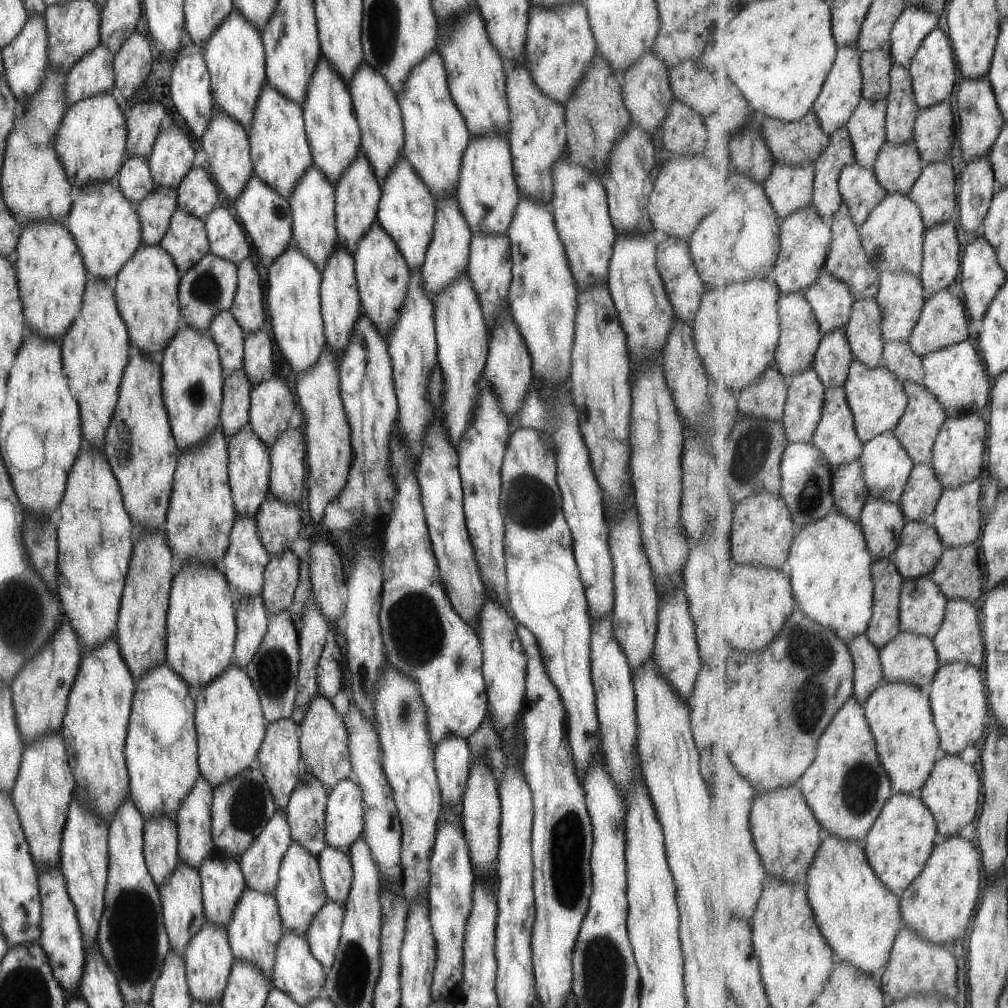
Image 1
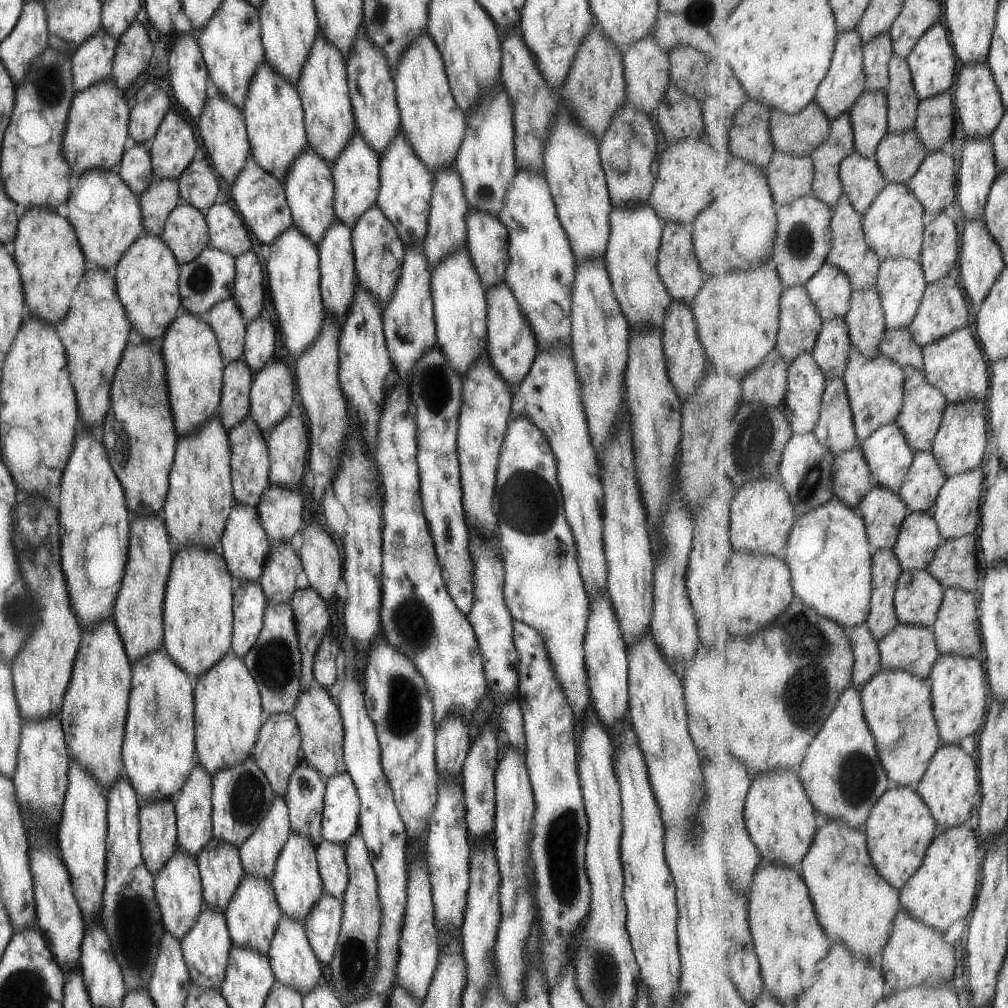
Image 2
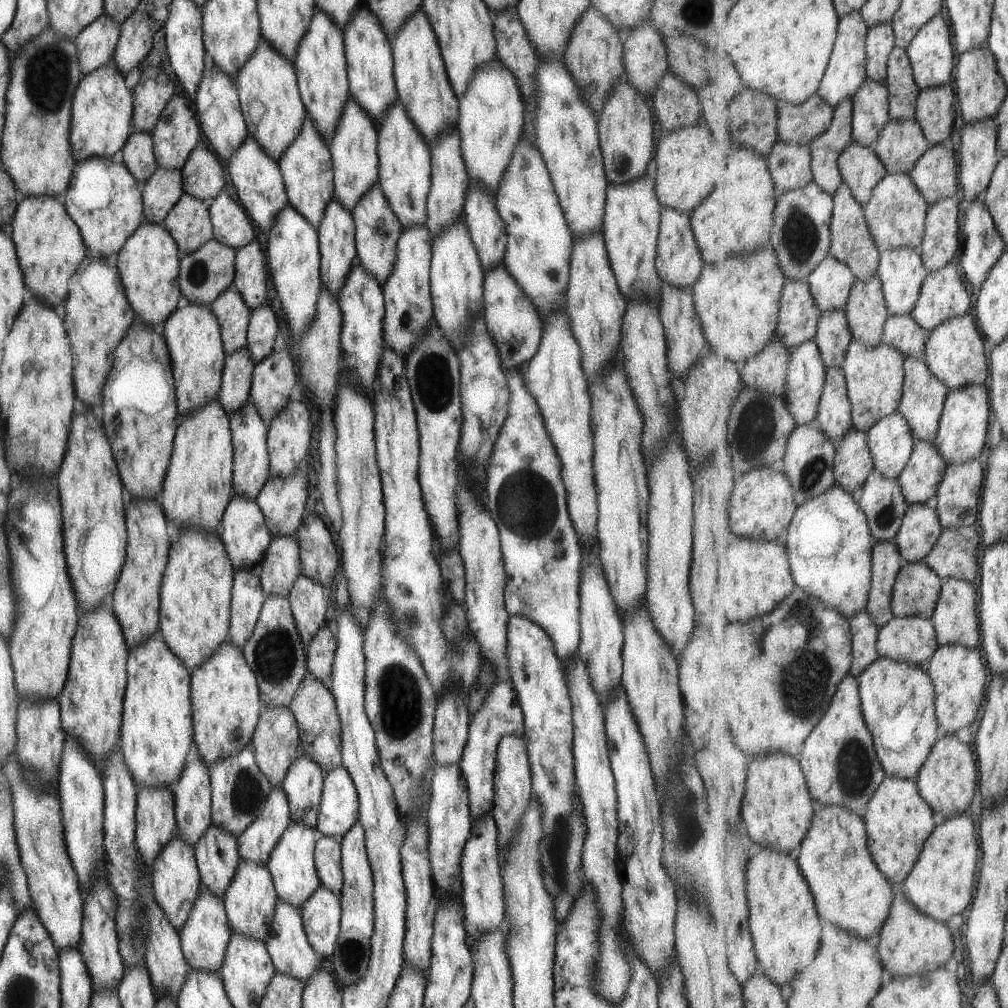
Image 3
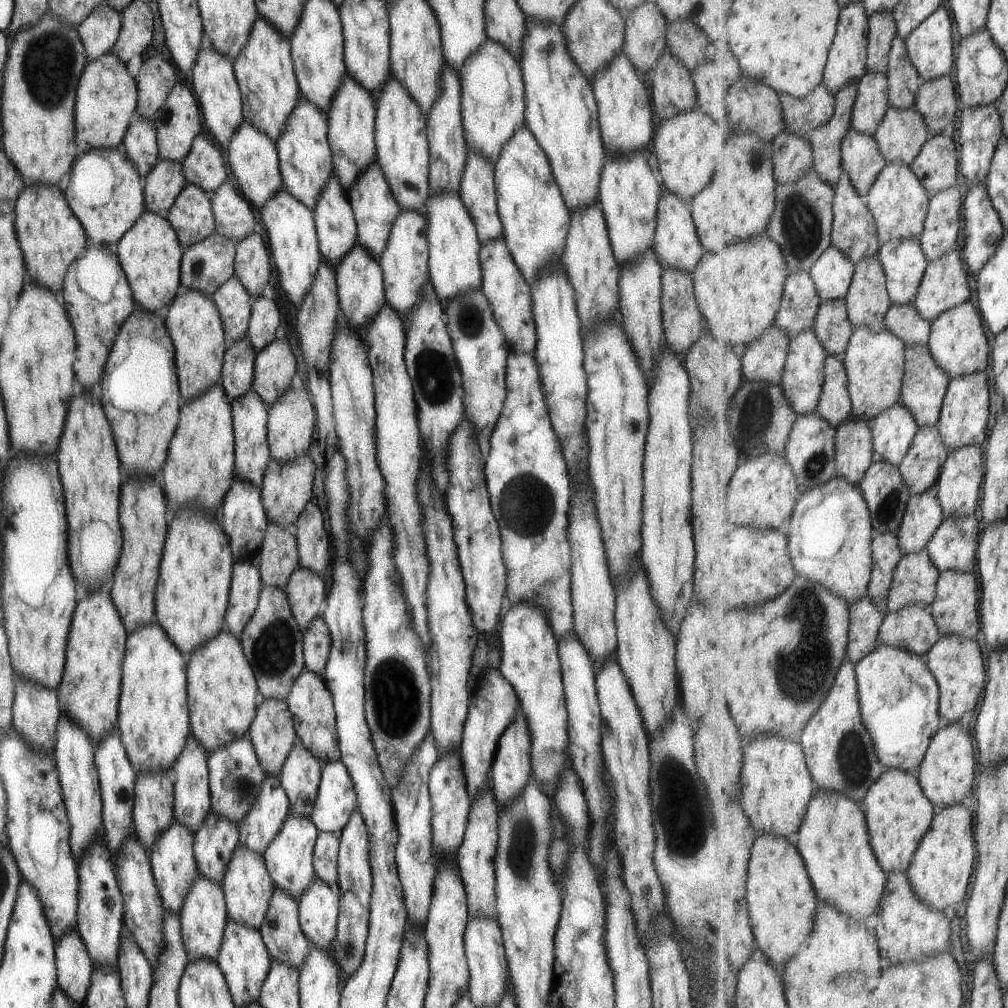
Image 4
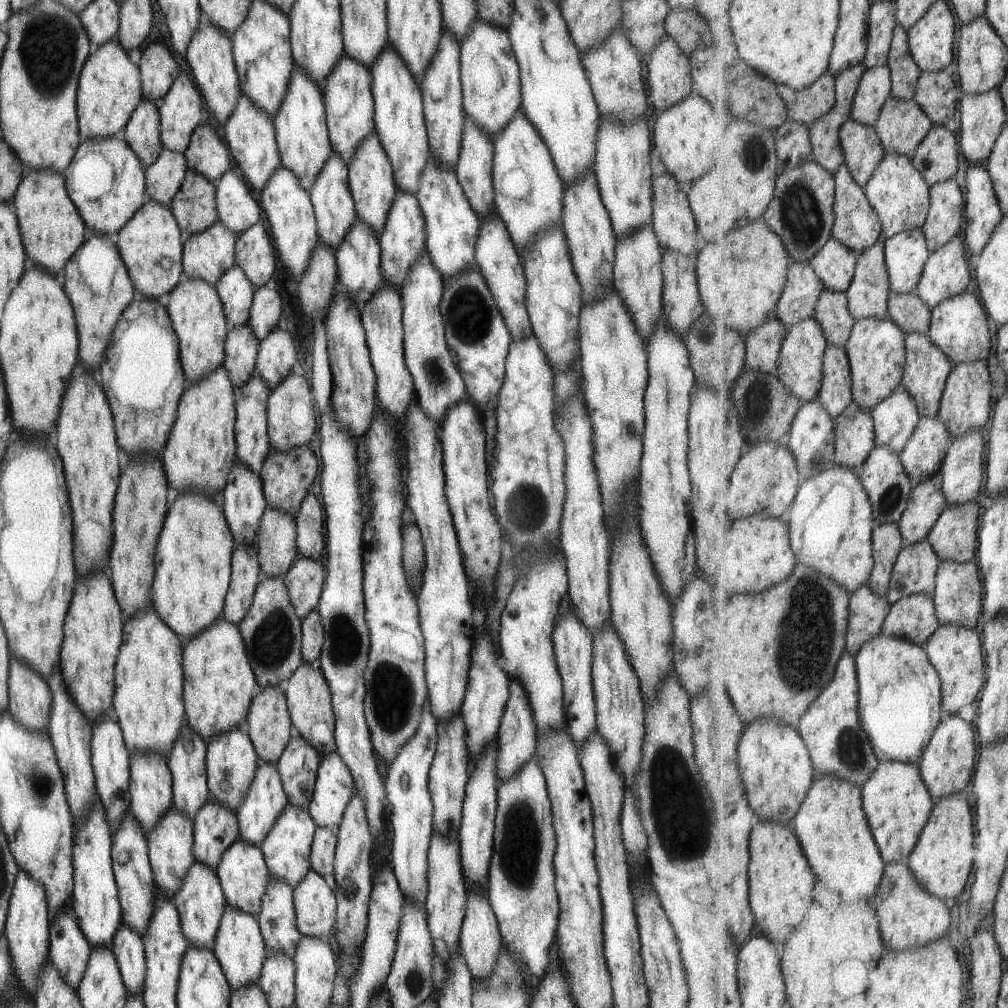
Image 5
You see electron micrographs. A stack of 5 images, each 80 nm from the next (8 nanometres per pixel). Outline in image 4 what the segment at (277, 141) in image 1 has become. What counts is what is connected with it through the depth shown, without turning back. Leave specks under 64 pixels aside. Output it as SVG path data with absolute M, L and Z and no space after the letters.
M257 16L246 44L232 62L232 69L240 90L242 118L266 134L275 144L286 128L287 117L300 94L290 57L290 40Z

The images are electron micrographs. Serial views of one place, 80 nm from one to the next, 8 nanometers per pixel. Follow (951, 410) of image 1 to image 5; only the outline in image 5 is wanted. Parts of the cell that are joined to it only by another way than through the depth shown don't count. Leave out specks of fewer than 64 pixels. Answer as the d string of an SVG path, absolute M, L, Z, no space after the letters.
M976 288L957 294L954 298L949 298L933 308L929 338L951 356L954 365L969 360L987 360L991 356L993 338L991 338L989 318L987 318L986 306L983 305Z

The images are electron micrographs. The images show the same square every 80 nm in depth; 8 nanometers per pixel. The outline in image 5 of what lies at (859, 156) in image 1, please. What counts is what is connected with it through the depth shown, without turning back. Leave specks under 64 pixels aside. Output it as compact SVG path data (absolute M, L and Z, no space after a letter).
M888 65L869 68L863 74L858 93L854 99L854 109L850 118L858 119L867 126L875 127L881 110L892 96L892 77Z

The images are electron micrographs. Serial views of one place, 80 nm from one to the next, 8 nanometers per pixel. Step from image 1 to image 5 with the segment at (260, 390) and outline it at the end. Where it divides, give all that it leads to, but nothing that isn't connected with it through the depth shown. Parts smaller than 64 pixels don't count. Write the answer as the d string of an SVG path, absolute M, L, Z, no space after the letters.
M276 327L258 342L255 372L271 391L289 374L295 360L295 346L289 332Z

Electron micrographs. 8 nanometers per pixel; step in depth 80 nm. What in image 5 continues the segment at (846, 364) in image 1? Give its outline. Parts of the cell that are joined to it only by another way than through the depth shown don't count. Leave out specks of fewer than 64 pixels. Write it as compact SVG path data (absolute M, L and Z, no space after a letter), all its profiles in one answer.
M824 288L815 308L814 318L818 320L827 336L828 346L846 348L856 319L851 315L845 292L835 292Z

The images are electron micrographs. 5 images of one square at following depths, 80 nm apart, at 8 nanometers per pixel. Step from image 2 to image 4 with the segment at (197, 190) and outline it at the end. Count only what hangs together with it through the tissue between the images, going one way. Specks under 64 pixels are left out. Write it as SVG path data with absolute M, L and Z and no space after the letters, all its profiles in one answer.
M205 131L194 138L187 156L181 161L186 182L198 186L208 195L213 194L214 190L226 179L227 174L224 169L226 165L225 151Z

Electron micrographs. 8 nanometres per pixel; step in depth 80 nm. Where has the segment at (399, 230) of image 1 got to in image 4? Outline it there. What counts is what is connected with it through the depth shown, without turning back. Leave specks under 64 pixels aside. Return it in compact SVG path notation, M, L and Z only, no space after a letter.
M390 74L390 78L375 99L376 160L398 208L401 211L417 211L419 214L423 214L422 206L428 197L429 190L429 151L424 120L414 99Z

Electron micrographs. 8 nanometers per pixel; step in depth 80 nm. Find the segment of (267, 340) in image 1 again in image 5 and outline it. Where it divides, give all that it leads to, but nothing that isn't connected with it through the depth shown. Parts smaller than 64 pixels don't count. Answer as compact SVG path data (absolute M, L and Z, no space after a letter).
M271 284L257 286L252 295L252 304L246 323L257 340L263 340L276 325L281 316L281 299Z

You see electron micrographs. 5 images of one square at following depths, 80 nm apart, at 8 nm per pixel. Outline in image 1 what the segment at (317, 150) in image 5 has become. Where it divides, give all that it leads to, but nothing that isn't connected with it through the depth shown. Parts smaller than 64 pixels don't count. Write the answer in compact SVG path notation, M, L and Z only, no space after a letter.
M313 165L300 175L290 197L287 199L292 216L290 244L299 249L314 263L317 270L322 270L328 255L338 242L334 219L334 186Z

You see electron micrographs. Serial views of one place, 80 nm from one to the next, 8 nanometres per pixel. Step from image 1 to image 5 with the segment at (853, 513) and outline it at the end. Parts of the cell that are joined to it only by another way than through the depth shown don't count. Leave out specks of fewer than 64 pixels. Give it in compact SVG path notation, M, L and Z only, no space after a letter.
M851 402L843 414L835 418L836 452L834 462L858 469L876 448L874 416L859 402Z

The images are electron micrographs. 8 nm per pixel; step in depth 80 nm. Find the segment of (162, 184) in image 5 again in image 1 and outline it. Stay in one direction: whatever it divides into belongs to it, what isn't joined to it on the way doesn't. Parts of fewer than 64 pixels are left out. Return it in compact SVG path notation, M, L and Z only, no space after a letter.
M155 187L134 207L143 244L157 245L167 232L170 216L176 209L176 189Z

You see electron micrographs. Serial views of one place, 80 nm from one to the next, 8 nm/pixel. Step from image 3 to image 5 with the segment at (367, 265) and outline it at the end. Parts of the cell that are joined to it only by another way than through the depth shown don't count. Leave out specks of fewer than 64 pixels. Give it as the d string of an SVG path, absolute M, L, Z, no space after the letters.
M375 128L371 130L371 134L365 134L365 138L355 146L351 160L347 162L347 169L348 186L355 204L356 216L359 216L359 220L367 222L367 226L371 226L379 237L381 230L383 230L383 224L385 224L385 214L387 214L387 210L393 202L393 196L395 196L395 187L391 162L389 162L387 154L379 142Z

